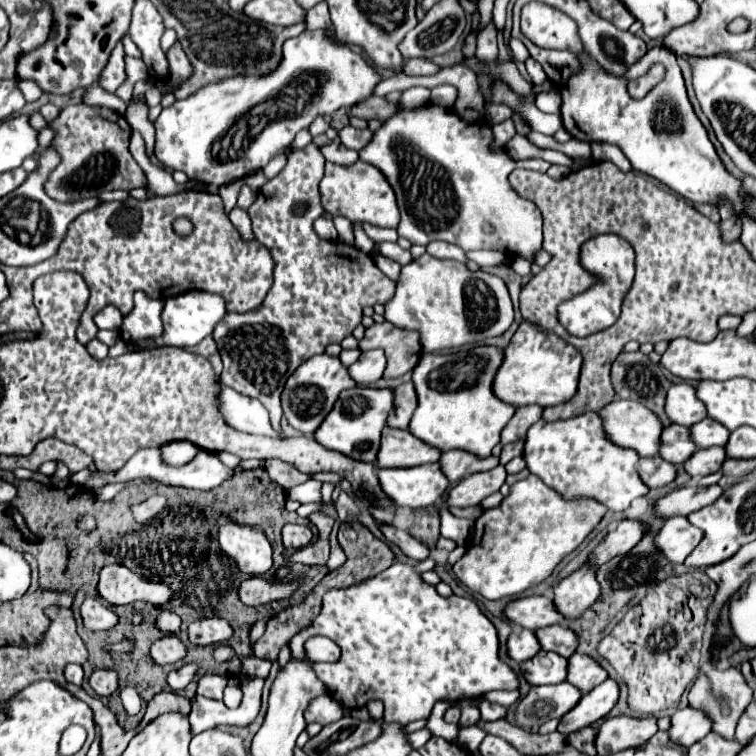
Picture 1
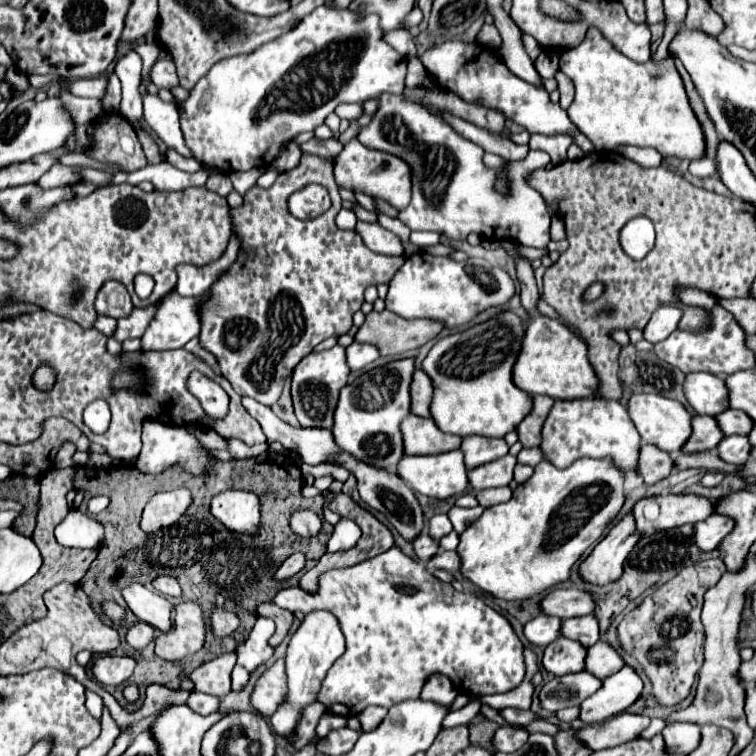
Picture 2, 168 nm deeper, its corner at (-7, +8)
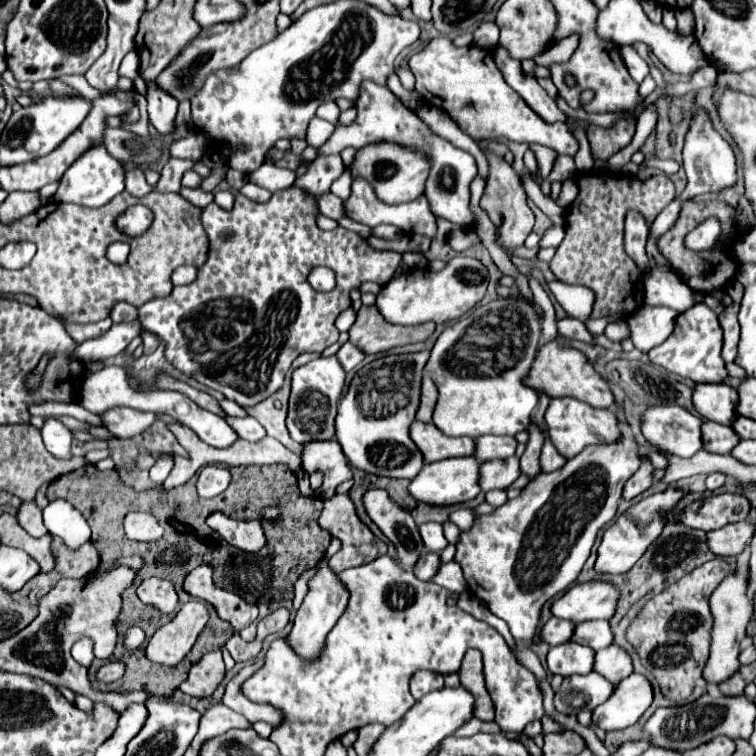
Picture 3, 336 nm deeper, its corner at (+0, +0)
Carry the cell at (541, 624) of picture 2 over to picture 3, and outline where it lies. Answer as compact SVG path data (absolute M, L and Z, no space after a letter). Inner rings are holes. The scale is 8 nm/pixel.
M551 617L539 633L539 639L549 643L549 645L561 645L565 641L569 641L569 637L573 635L573 623L571 621L563 621L557 617Z

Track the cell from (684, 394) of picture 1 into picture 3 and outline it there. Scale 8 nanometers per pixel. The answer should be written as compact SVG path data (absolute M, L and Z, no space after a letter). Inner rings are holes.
M725 383L695 385L693 407L707 421L731 425L737 419L737 389Z

